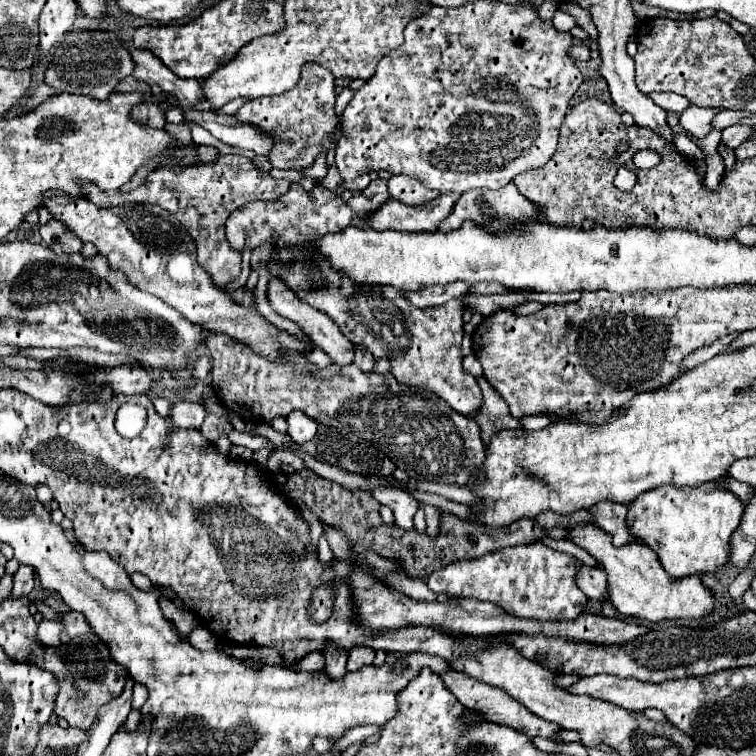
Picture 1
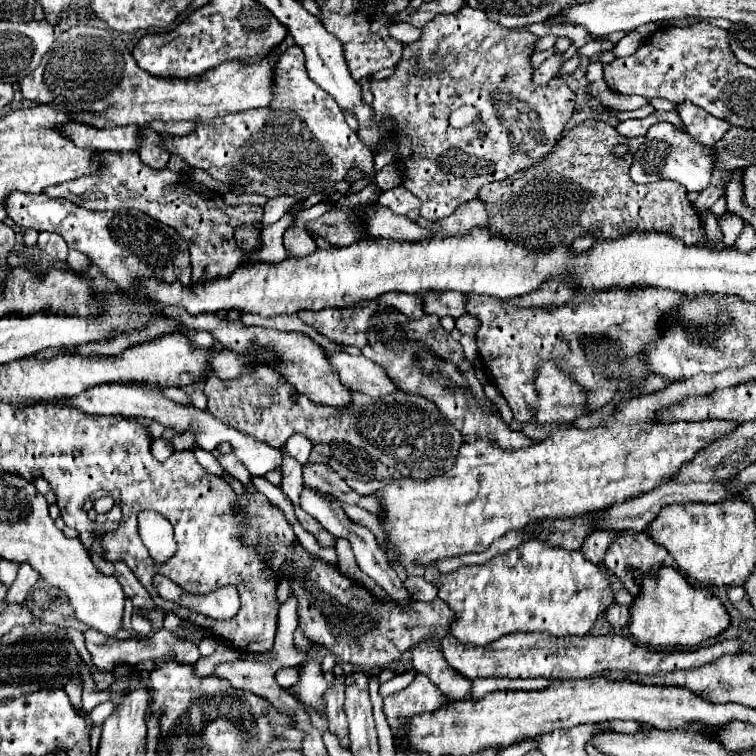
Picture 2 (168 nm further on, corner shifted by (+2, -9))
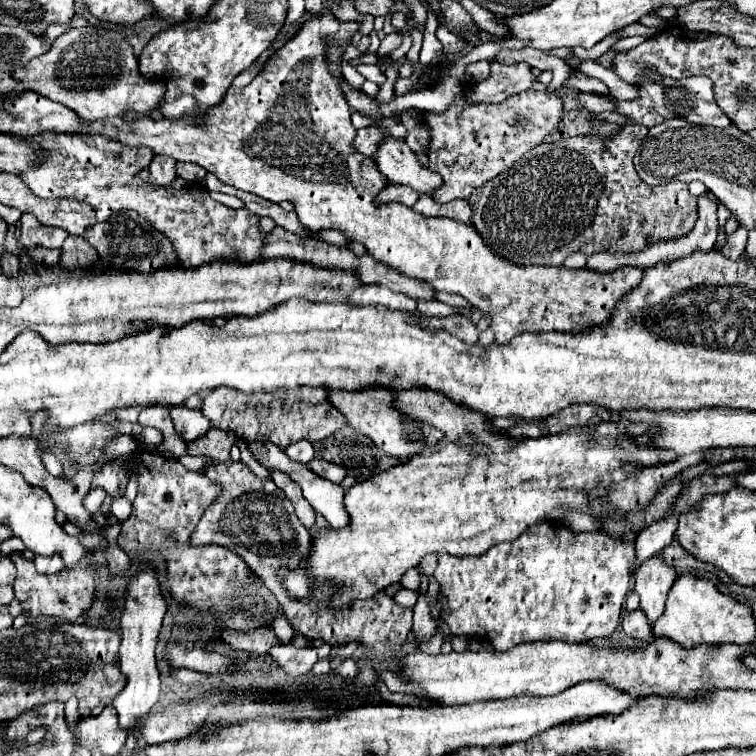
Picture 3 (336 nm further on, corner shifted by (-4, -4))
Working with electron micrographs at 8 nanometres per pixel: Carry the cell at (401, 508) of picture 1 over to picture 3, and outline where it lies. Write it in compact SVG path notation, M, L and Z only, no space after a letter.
M312 459L312 461L308 463L308 469L314 471L314 473L318 473L320 477L332 481L332 483L340 483L340 481L344 479L344 475L348 473L346 467L336 465L336 463L328 463L328 461L324 461L324 459Z

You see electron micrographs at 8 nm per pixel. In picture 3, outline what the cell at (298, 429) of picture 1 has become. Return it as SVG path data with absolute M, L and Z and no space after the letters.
M296 441L294 445L288 445L284 449L284 453L288 455L290 461L302 463L302 465L306 465L308 461L314 459L314 449L312 449L312 443L308 443L308 441Z

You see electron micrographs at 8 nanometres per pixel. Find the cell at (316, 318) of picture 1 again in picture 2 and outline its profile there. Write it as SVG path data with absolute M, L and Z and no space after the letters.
M326 352L332 368L338 372L340 382L352 390L360 390L370 398L380 398L396 390L384 368L366 356L350 356L346 352Z

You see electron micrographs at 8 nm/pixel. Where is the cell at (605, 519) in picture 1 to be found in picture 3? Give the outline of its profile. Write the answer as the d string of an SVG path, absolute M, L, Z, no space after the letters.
M652 557L646 565L636 569L636 593L640 595L640 609L646 613L650 625L664 613L666 597L676 581L676 571L660 557Z

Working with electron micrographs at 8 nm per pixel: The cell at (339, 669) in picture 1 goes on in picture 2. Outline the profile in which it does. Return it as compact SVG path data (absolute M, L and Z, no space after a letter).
M336 678L334 684L324 694L324 716L328 720L328 730L338 738L344 750L350 750L348 720L344 714L344 680Z

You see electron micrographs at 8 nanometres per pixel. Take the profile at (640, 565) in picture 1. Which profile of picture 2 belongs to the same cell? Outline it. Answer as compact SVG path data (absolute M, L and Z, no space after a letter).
M660 566L656 572L642 574L632 568L632 578L640 586L632 606L628 630L644 644L652 646L698 646L702 640L718 636L728 628L730 616L720 600L708 588L694 588L690 582L672 566Z

